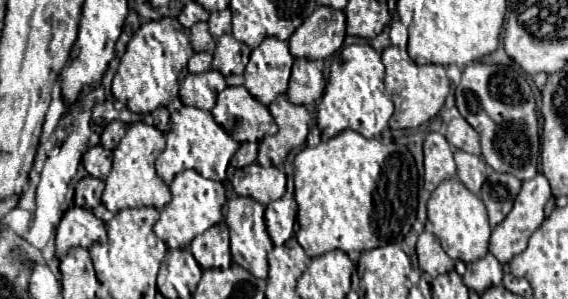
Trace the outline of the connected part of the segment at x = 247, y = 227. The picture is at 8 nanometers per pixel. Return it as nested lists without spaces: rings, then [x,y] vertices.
[[[237,196],[237,198],[229,200],[227,216],[225,216],[225,222],[227,222],[229,232],[231,232],[231,256],[233,256],[233,260],[239,266],[247,268],[247,272],[251,272],[253,276],[259,276],[259,278],[267,278],[267,254],[273,248],[273,242],[267,234],[263,212],[265,212],[263,206],[259,202],[255,202],[253,198]]]

